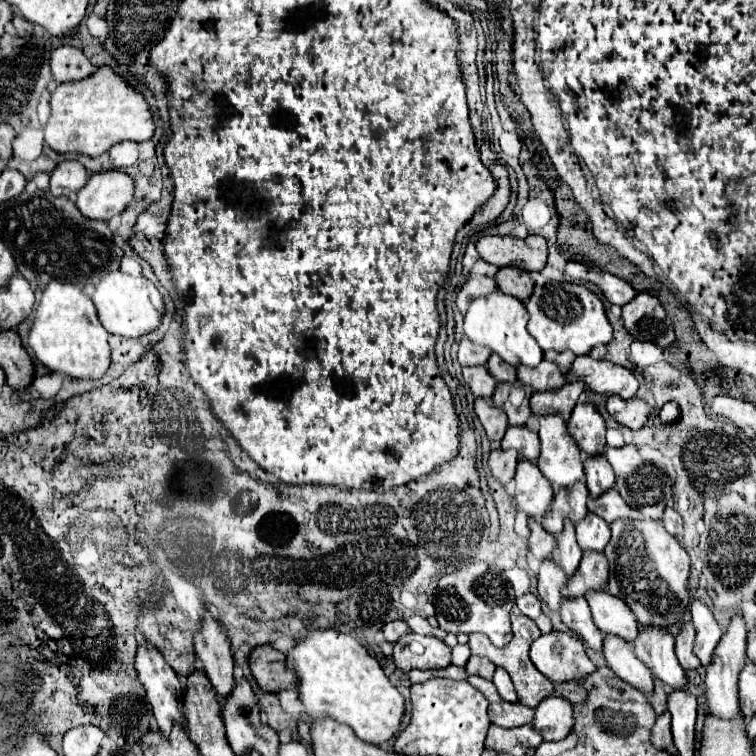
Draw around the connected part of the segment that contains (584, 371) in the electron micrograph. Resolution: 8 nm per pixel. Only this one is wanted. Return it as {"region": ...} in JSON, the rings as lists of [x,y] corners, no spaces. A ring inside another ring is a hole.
{"region":[[[578,356],[566,374],[566,380],[580,380],[598,394],[618,394],[624,400],[632,398],[638,390],[638,380],[628,368],[606,360],[594,360],[592,356]]]}

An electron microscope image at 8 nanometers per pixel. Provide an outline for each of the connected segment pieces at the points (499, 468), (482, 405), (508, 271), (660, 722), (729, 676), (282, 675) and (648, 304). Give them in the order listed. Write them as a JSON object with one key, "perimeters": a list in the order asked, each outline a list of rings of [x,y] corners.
{"perimeters":[[[[492,450],[488,458],[488,466],[492,476],[506,486],[514,478],[514,470],[518,466],[518,452],[516,450]]],[[[476,398],[474,402],[474,412],[480,420],[480,424],[484,426],[486,430],[486,436],[488,440],[492,442],[492,448],[498,448],[502,436],[506,434],[506,428],[508,428],[508,422],[504,418],[504,412],[500,412],[498,408],[494,408],[488,400],[484,398]]],[[[514,266],[500,268],[498,274],[494,276],[494,280],[496,280],[500,292],[510,294],[510,296],[518,298],[520,302],[526,302],[532,294],[532,288],[534,288],[534,282],[530,280],[528,272],[514,268]]],[[[668,710],[662,716],[658,716],[652,728],[652,744],[656,744],[656,748],[662,748],[670,754],[676,754],[676,748],[672,744],[672,734],[670,734],[670,712]]],[[[732,616],[732,622],[728,626],[728,632],[716,646],[716,652],[712,656],[712,664],[706,668],[706,704],[708,714],[722,718],[722,720],[734,720],[742,716],[740,702],[738,702],[738,674],[744,666],[746,658],[746,624],[742,616]]],[[[256,646],[248,656],[250,672],[262,692],[282,692],[296,686],[296,676],[284,670],[284,656],[272,646]]],[[[646,292],[636,294],[634,300],[622,306],[622,320],[636,340],[646,340],[660,348],[674,342],[674,328],[668,322],[664,308]]]]}

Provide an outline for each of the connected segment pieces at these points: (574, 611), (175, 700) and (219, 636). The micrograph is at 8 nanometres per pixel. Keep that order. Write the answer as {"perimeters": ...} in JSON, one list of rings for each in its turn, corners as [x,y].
{"perimeters":[[[[584,598],[564,600],[562,604],[562,622],[594,652],[602,650],[602,632],[592,624],[592,614],[588,612],[588,602]]],[[[138,648],[136,656],[136,670],[142,686],[146,688],[148,702],[154,710],[154,718],[158,722],[158,728],[164,736],[170,734],[172,724],[184,724],[184,712],[182,712],[182,696],[184,688],[176,672],[164,662],[162,654],[156,648]]],[[[206,612],[202,628],[194,638],[196,656],[200,660],[200,670],[210,680],[216,696],[224,702],[234,688],[234,660],[230,652],[228,638],[220,632],[220,624]]]]}

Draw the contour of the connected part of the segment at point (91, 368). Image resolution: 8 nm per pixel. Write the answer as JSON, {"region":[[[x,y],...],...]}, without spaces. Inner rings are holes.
{"region":[[[52,282],[46,286],[30,328],[28,344],[36,358],[52,372],[62,372],[74,380],[100,380],[110,366],[108,332],[96,316],[92,300],[74,284]]]}

